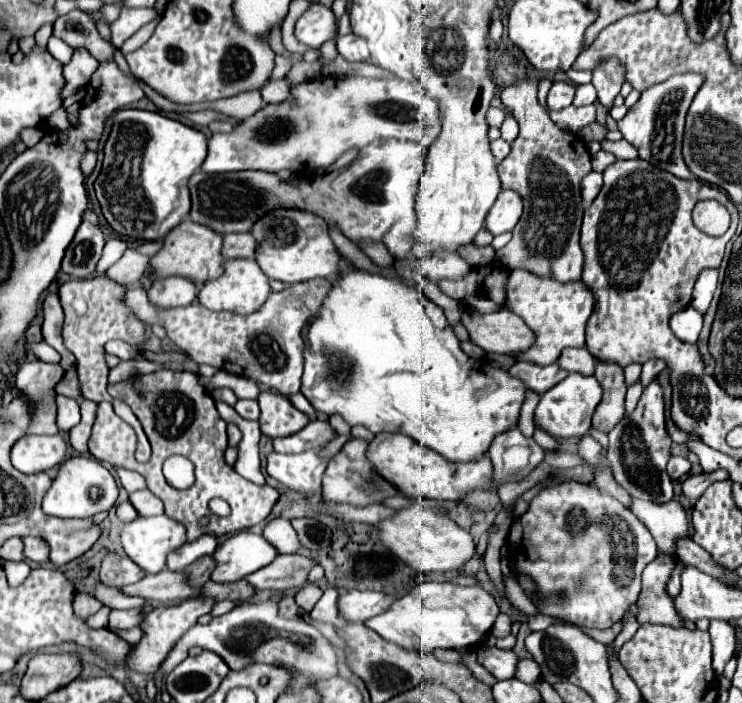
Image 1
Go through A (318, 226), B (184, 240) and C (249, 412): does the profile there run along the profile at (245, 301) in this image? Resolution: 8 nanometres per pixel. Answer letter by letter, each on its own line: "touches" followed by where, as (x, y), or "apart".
A: touches (261, 269)
B: touches (215, 278)
C: apart

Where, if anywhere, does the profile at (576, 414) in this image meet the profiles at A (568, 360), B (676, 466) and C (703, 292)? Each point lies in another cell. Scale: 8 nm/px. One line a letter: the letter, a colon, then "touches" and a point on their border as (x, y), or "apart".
A: touches (580, 373)
B: apart
C: apart

